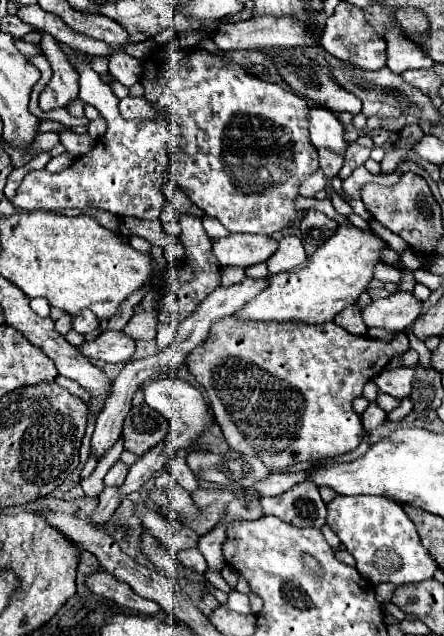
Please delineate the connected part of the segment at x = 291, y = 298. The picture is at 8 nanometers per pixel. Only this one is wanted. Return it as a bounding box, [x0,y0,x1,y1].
[236,222,388,324]

